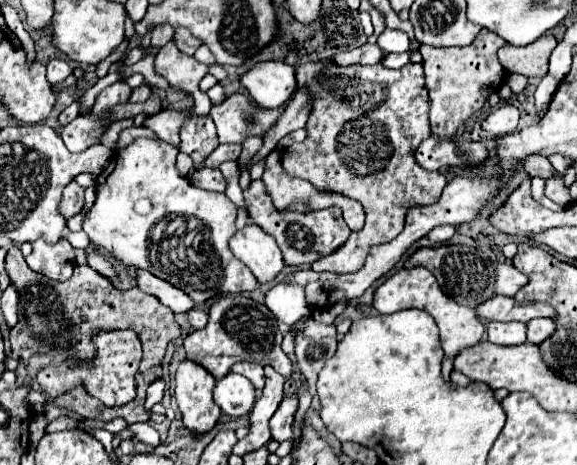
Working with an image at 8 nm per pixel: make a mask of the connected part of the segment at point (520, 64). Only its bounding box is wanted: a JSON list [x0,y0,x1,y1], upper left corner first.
[499,35,557,77]

